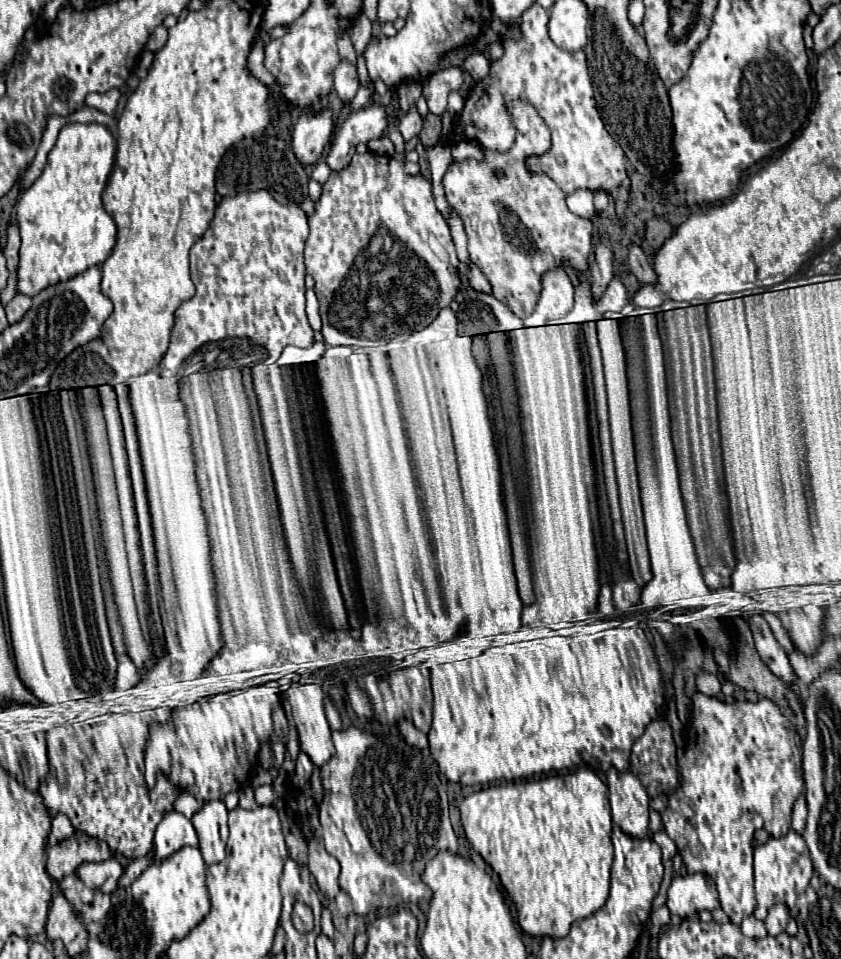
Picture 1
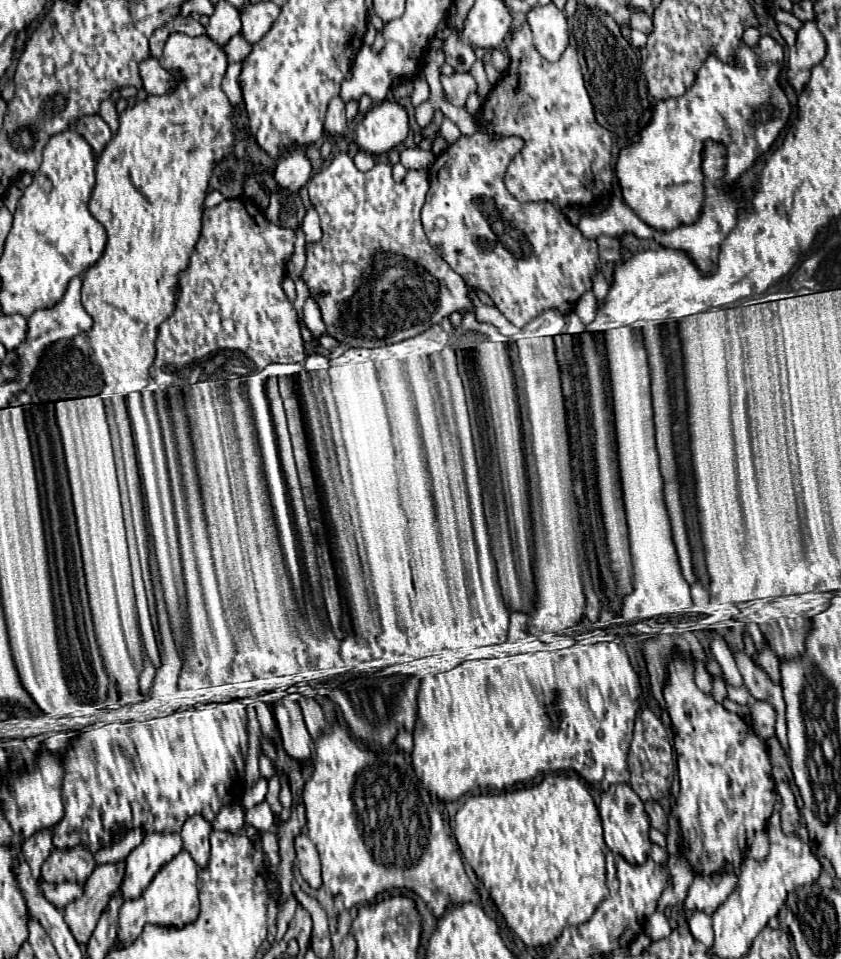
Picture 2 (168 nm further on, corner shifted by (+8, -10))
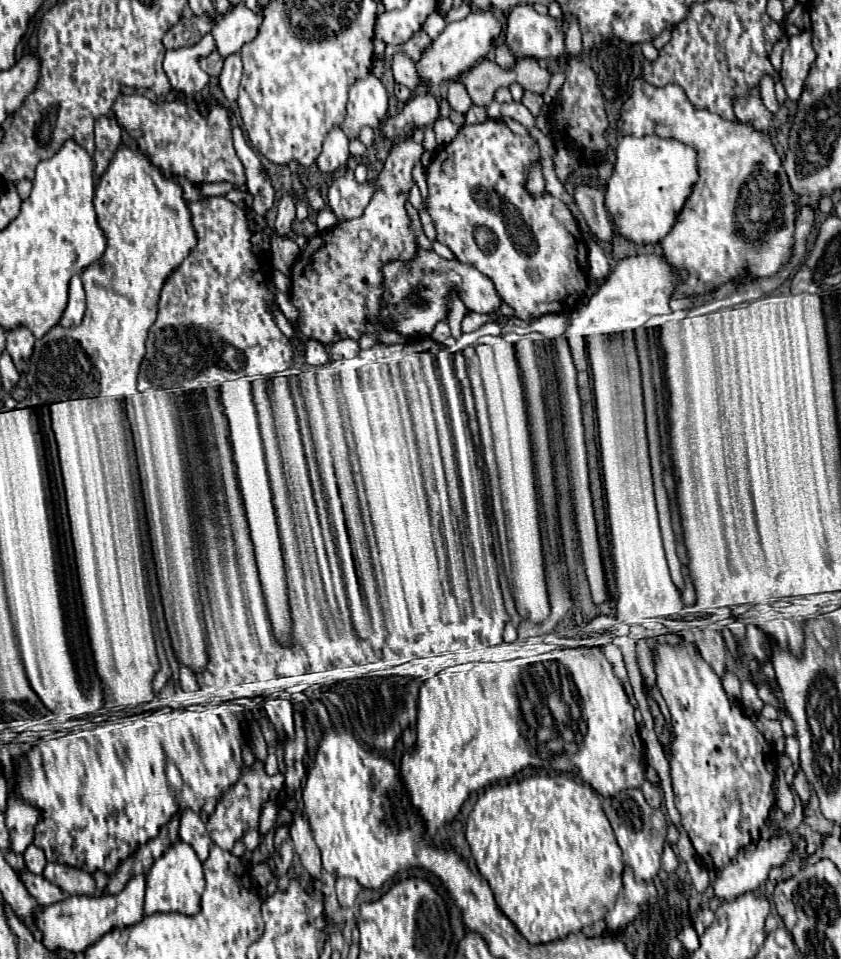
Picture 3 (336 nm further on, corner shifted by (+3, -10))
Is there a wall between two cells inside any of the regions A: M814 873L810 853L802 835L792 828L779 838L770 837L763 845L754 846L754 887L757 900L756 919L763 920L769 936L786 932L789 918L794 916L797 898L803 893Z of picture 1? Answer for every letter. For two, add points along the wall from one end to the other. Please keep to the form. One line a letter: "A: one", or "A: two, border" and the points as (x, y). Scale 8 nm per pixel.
A: two, border (793, 910), (784, 902), (775, 902), (767, 910), (763, 920)

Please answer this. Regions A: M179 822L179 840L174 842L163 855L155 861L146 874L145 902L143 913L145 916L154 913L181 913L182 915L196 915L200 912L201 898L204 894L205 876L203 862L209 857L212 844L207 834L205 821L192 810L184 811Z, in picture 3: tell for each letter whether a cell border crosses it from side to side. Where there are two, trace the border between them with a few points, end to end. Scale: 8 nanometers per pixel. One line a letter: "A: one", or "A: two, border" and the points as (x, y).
A: two, border (179, 840), (183, 840), (202, 862)

